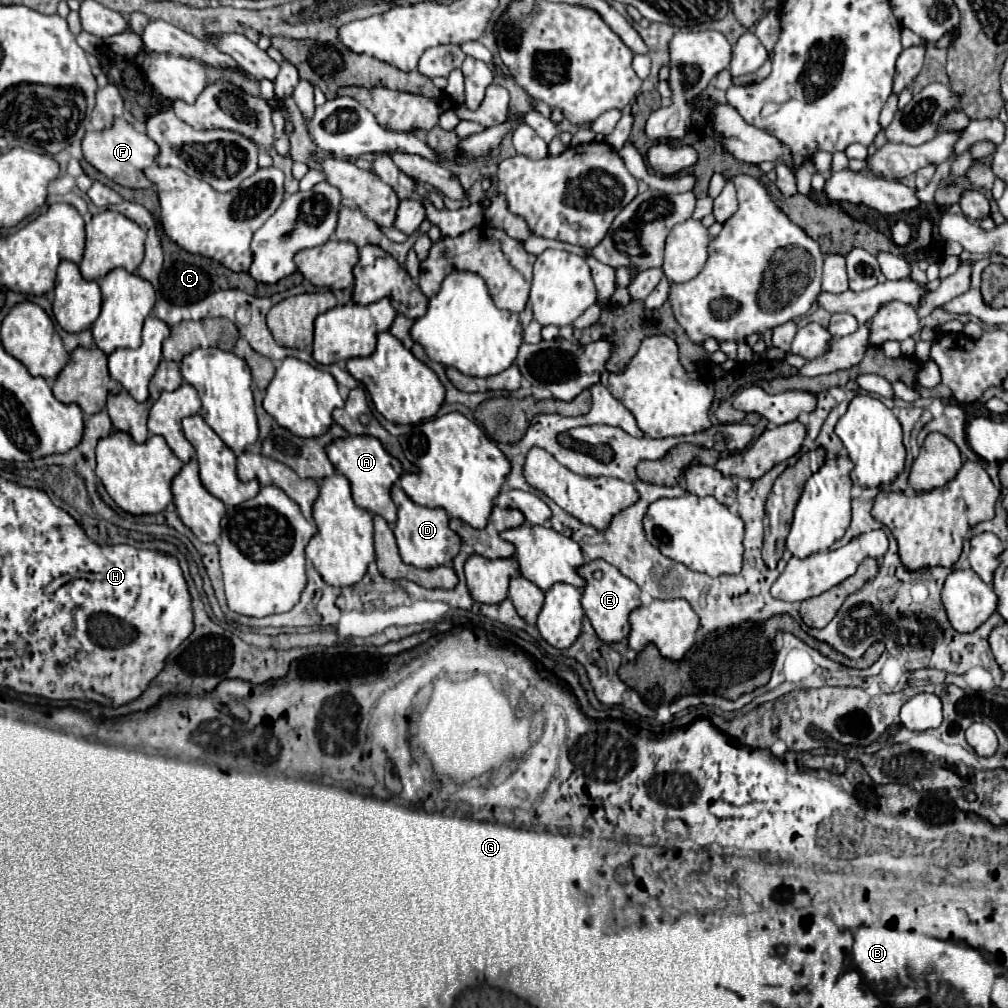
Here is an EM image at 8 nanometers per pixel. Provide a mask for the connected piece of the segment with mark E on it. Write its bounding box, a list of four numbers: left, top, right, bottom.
[579,561,641,643]

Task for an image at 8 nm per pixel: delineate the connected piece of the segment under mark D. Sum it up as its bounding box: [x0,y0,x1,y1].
[391,485,461,569]

